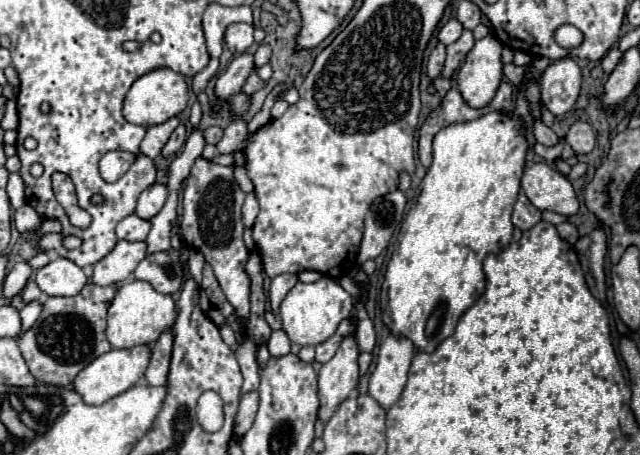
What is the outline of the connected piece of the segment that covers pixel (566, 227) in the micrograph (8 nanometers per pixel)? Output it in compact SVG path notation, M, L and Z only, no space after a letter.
M565 221L565 223L561 223L561 225L557 225L557 231L559 231L559 235L561 235L561 239L565 239L565 241L569 241L571 245L575 245L575 241L579 239L579 233L577 233L577 227L575 227L573 223L569 223L569 221Z

